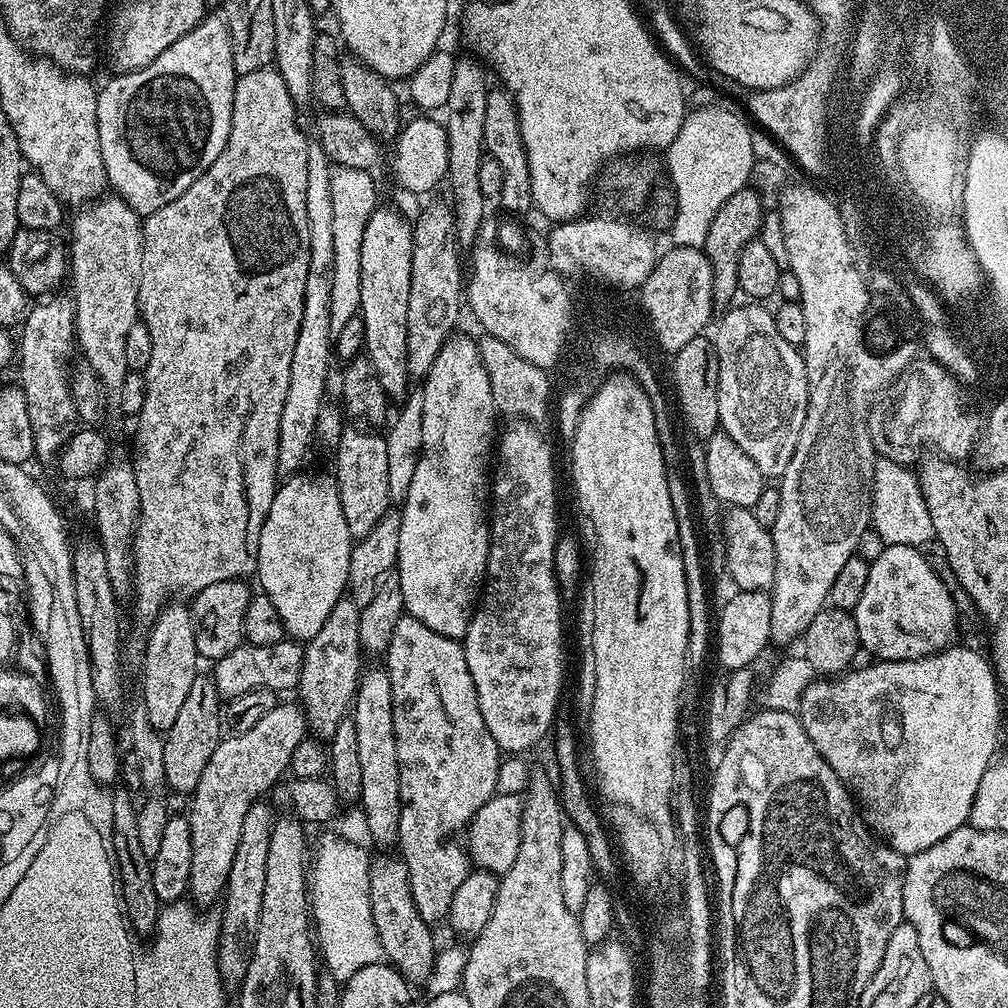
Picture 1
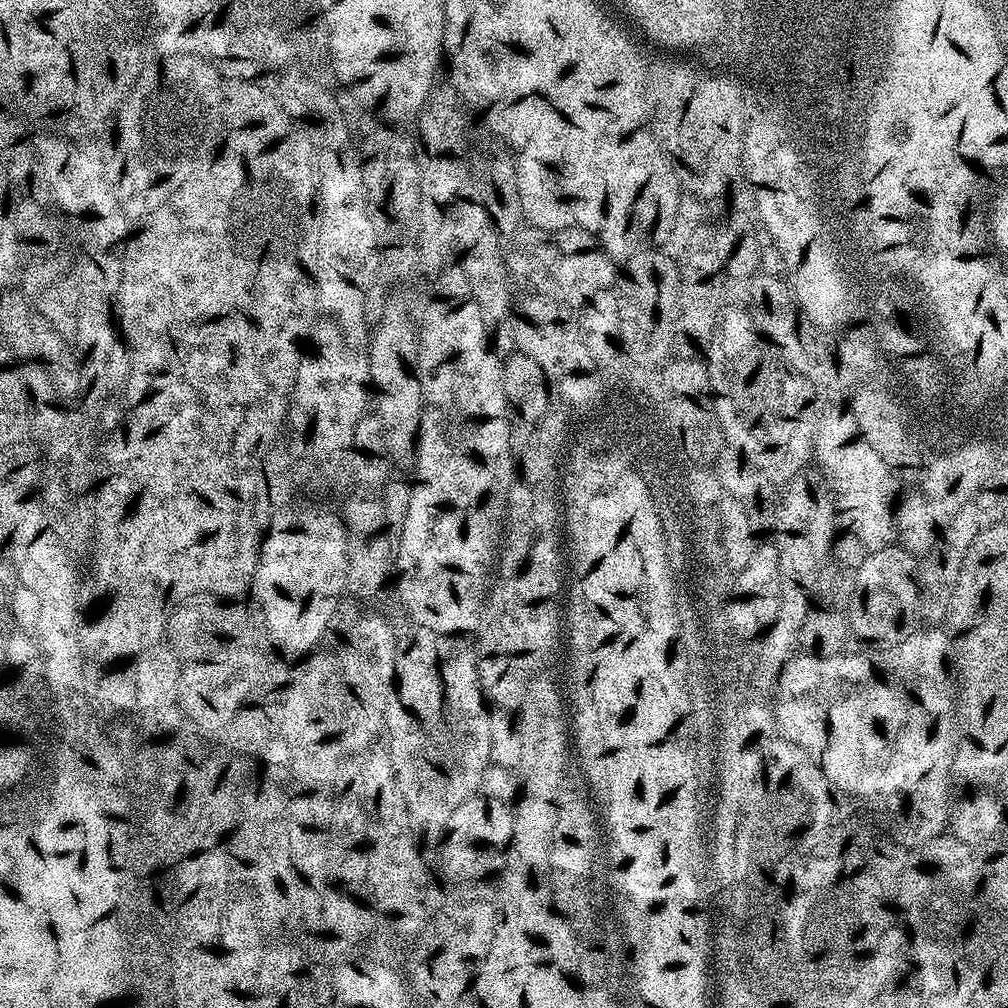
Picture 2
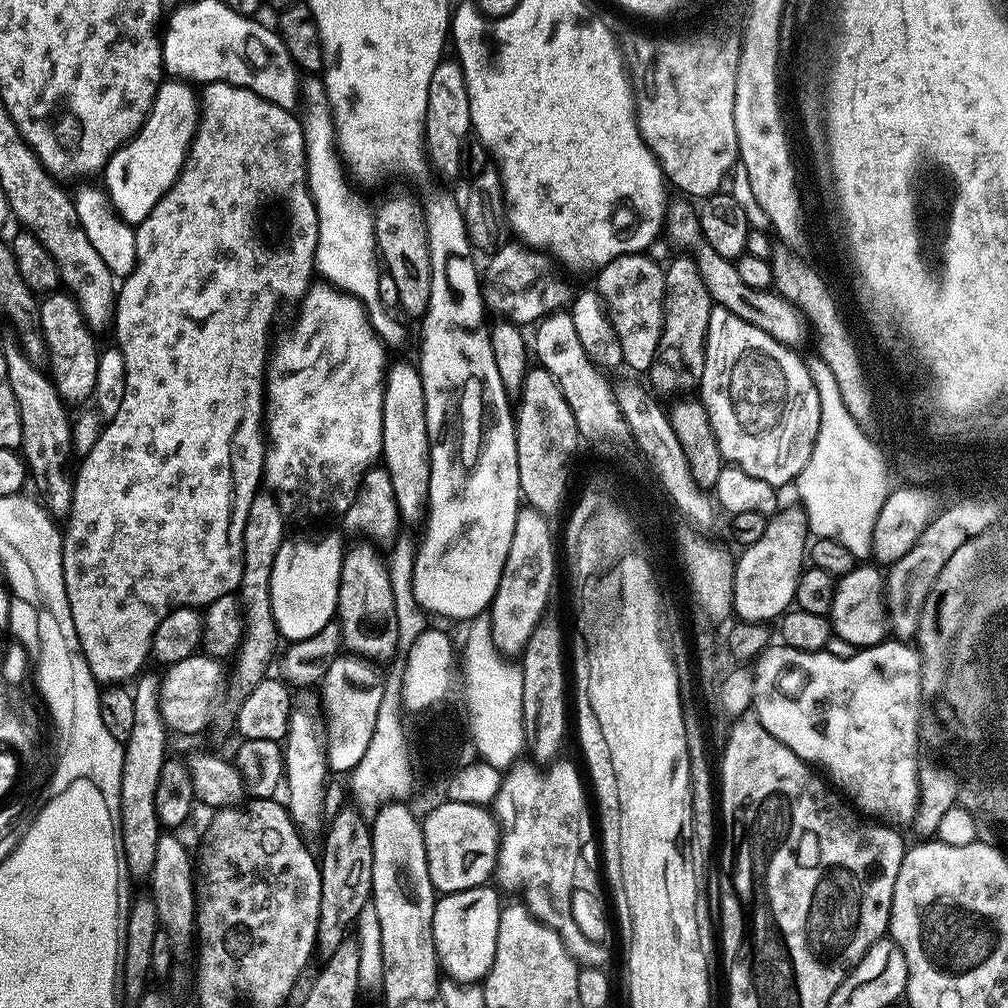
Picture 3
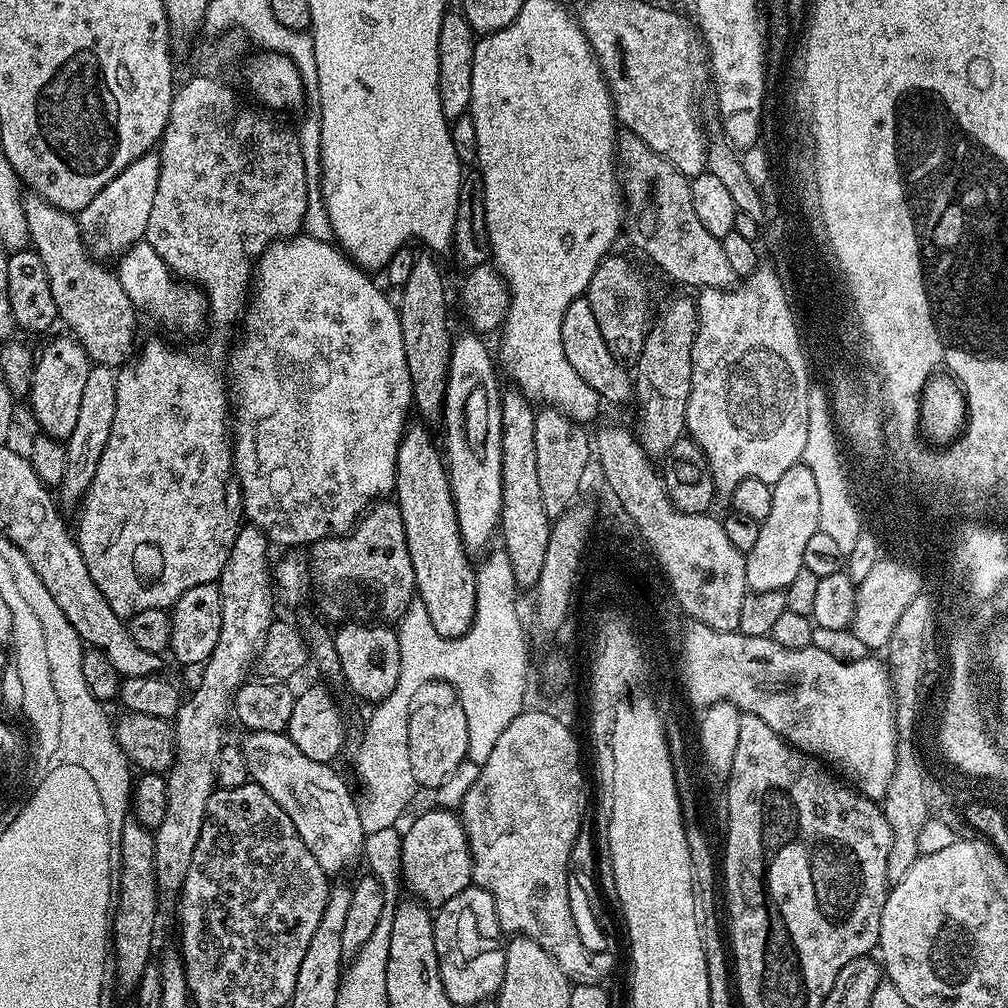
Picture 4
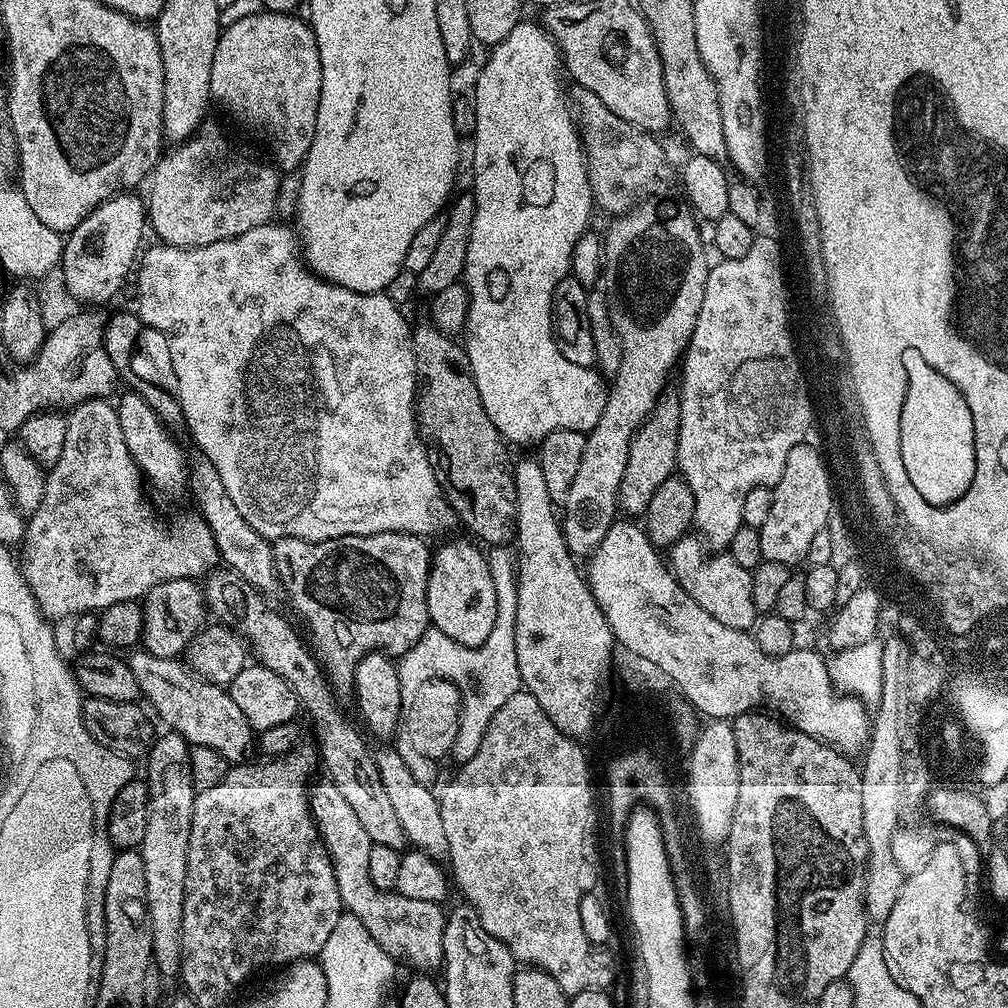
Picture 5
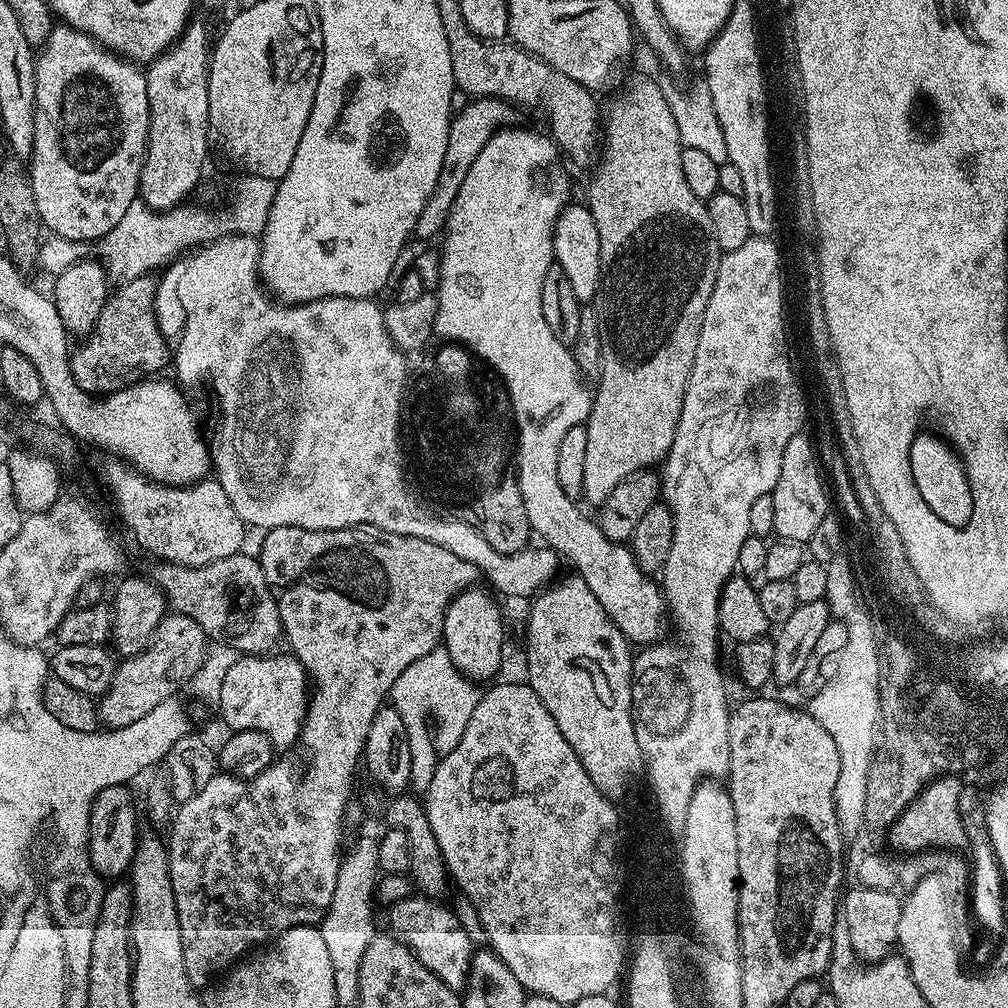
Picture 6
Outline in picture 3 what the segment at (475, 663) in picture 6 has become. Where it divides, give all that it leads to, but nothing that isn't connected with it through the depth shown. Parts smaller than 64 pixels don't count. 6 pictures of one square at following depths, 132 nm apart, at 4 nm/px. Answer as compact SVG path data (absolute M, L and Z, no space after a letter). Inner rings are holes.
M396 364L387 369L384 377L384 401L382 402L382 467L390 474L394 485L394 502L398 502L401 521L405 525L425 519L430 490L430 446L426 430L426 394L422 390L419 367L412 364Z

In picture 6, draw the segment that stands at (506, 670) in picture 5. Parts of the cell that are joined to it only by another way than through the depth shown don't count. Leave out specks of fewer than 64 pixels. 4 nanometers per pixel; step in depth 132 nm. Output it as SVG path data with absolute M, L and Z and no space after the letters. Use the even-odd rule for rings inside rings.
M437 646L430 650L430 654L418 658L418 662L410 662L410 666L406 666L402 674L398 674L398 682L394 682L390 698L392 702L399 702L400 699L416 699L420 694L427 694L431 719L449 720L450 723L456 724L454 728L459 733L466 730L466 722L470 722L470 714L480 701L482 692L476 688L479 687L463 676L454 666L454 662L450 662L450 654L446 649Z

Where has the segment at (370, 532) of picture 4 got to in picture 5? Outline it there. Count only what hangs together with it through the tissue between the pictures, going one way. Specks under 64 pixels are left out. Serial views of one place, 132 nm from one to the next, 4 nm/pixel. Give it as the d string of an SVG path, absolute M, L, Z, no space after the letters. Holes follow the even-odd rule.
M409 532L339 536L333 540L311 542L287 536L271 541L276 576L283 595L288 595L293 610L300 615L310 648L333 693L352 692L354 670L363 656L371 652L386 652L393 658L399 658L410 651L430 627L426 586L428 572L432 568L432 552L428 544L425 537Z

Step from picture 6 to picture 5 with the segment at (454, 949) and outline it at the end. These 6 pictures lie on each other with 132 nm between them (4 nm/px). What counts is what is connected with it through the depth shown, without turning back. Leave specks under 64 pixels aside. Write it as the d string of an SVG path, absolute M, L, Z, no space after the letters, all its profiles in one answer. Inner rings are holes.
M324 778L321 784L313 783L310 788L308 798L308 808L312 812L312 820L316 828L320 831L320 840L324 843L324 848L328 851L330 862L334 866L334 878L338 882L338 894L344 904L346 912L358 918L366 930L370 932L378 946L390 956L395 962L401 965L409 964L416 968L417 973L432 974L443 965L444 951L442 950L442 938L444 937L444 917L445 909L434 902L417 902L415 898L406 898L401 892L383 892L370 882L370 850L373 842L370 834L362 827L362 822L358 822L358 817L354 814L354 809L347 804L346 798L338 794L338 786L334 786L332 781Z

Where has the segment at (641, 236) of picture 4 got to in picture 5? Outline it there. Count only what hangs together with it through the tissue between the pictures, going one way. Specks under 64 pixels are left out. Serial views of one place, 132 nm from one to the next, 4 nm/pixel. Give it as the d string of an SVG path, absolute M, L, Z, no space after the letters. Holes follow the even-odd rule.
M579 86L573 89L570 104L578 113L580 140L584 143L595 207L599 211L601 208L604 212L612 212L613 217L623 216L645 199L644 191L663 174L664 148L653 133L626 122L626 118L618 118L598 94Z

